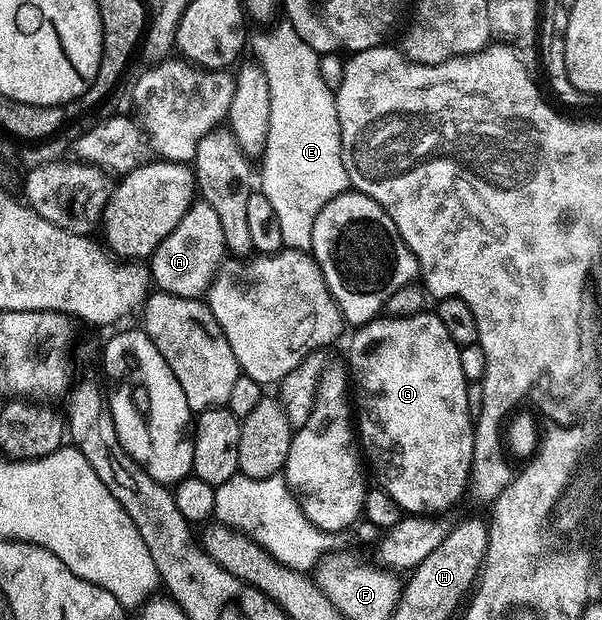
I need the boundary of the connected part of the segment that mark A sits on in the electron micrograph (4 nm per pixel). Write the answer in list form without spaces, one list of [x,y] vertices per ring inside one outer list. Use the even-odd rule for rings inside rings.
[[[198,200],[188,208],[188,212],[184,212],[180,224],[176,224],[176,228],[172,228],[172,232],[168,232],[168,236],[164,236],[162,243],[154,249],[148,259],[148,269],[153,285],[161,293],[197,298],[209,291],[210,283],[226,257],[220,220],[206,202]]]

